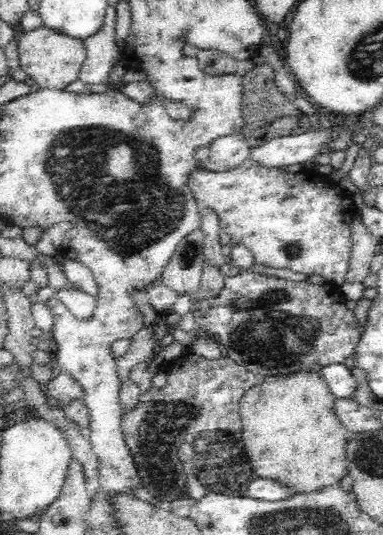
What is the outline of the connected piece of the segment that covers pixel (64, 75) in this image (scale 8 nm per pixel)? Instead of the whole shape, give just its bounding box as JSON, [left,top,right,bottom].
[18,26,86,89]

